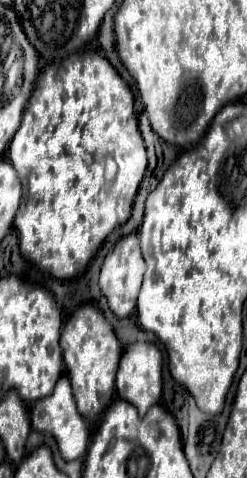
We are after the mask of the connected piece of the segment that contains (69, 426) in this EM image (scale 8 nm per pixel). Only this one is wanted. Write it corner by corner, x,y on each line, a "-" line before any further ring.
65,375
57,381
55,391
49,397
39,399
37,403
31,405
31,427
33,427
33,431
53,435
57,445
59,445
59,453
65,461
73,461
73,459
79,459
81,455
85,455
87,445
89,445
89,437
91,437
89,425
85,425
85,419
79,415
79,411
73,403
71,385
69,385
69,379

